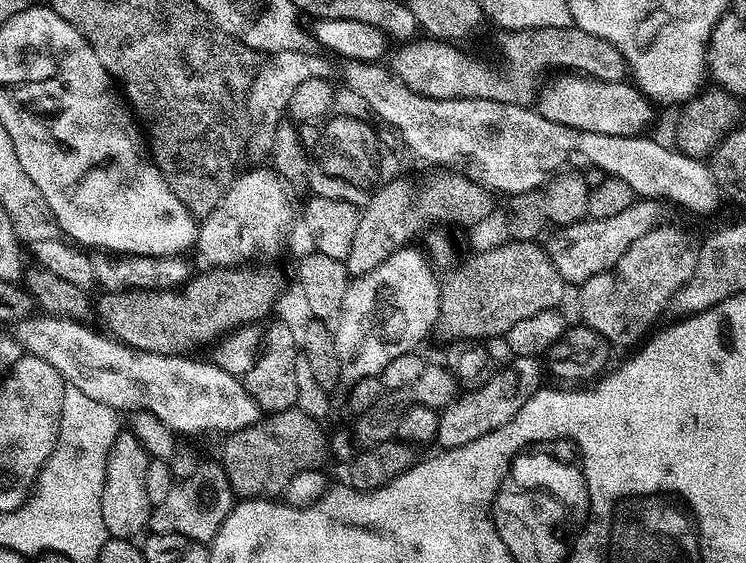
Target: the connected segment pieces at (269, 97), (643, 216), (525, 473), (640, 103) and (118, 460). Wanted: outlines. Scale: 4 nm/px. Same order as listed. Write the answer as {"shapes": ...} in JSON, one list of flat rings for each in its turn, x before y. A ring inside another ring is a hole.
{"shapes":[[[315,51,306,52,273,52,261,63,258,74,250,86,248,95,247,115,256,123,256,129,251,129,250,144,257,148,258,151,267,153,274,142,274,130,285,119,290,102,290,94,302,86,302,82,307,82,309,78,329,79,333,74,333,61,327,55,319,54,315,56]],[[640,198,626,206,626,210,614,214,614,218,585,218,579,224,572,224,563,231,564,241,557,246,556,252,551,253,558,274,562,274,569,285,579,286,594,278,594,274,608,272,618,262,618,258,622,258,622,254,626,254,626,250,638,242,638,238,661,223,660,208,657,201]],[[560,434,541,436,532,444,526,442,524,450,514,454,514,458,510,458,508,468,514,470,516,480,520,484,524,484,524,486,544,484,544,486,556,490,556,494,574,508,574,516,584,516,592,521,595,511,591,505,591,485,587,482,587,465,583,464,582,458,576,450,577,444,578,442,573,437,562,437]],[[564,74,552,82,553,84,541,94,538,104,539,112,550,118,550,122,574,126,574,130,590,130,594,134,619,136,639,136,653,127,653,101,649,100,635,83,591,80,588,76,579,74]],[[122,430,114,438,102,486,102,522,106,522,109,537,136,538,147,529,148,517,154,507,146,494,146,470,149,459,149,452,131,430]]]}

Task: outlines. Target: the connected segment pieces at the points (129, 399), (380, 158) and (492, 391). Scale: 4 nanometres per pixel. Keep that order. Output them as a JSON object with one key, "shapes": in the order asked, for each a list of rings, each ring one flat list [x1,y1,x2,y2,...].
{"shapes":[[[97,329,92,336,88,336,88,344,92,344,92,348,84,348,88,376,84,376,84,388,80,391,119,413,152,413,179,435,214,430,220,431,220,434,237,432,262,418,260,404,246,390,243,381,227,374,226,370,210,360,202,362,186,358,184,354,162,355,138,351]],[[337,91,332,97,332,107,338,113,344,112,344,117,333,115,331,117,333,128,329,134,328,148,332,151,333,160,328,160,324,165,313,163,308,173,308,188,322,198,338,198,342,202,350,202,357,206,366,205,380,187,386,186,391,180,397,179,400,168,400,152,402,144,394,129,385,122,382,117,376,115,376,111,370,106,365,106,366,101,359,91]],[[518,356,508,361,499,372,495,372,484,384,476,388,461,391,453,402,439,413,440,421,436,431,435,443,447,450,466,446,466,442,474,442,474,438,482,438,482,434,490,434,490,430,498,430,498,426,506,426,522,406,535,392,540,391,542,381,542,364,534,356]]]}

